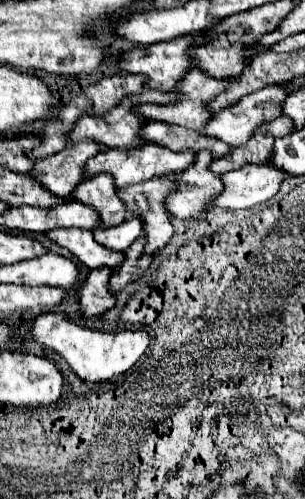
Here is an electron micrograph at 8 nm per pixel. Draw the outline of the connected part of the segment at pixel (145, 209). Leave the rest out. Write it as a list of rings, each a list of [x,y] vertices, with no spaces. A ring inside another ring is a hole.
[[[163,176],[163,178],[151,178],[147,182],[117,190],[127,210],[133,216],[139,216],[143,222],[143,232],[147,238],[143,254],[155,254],[159,248],[163,248],[169,242],[173,234],[169,212],[165,210],[165,198],[169,190],[173,190],[173,186],[175,186],[173,178]],[[139,196],[141,196],[141,206],[137,208]]]

